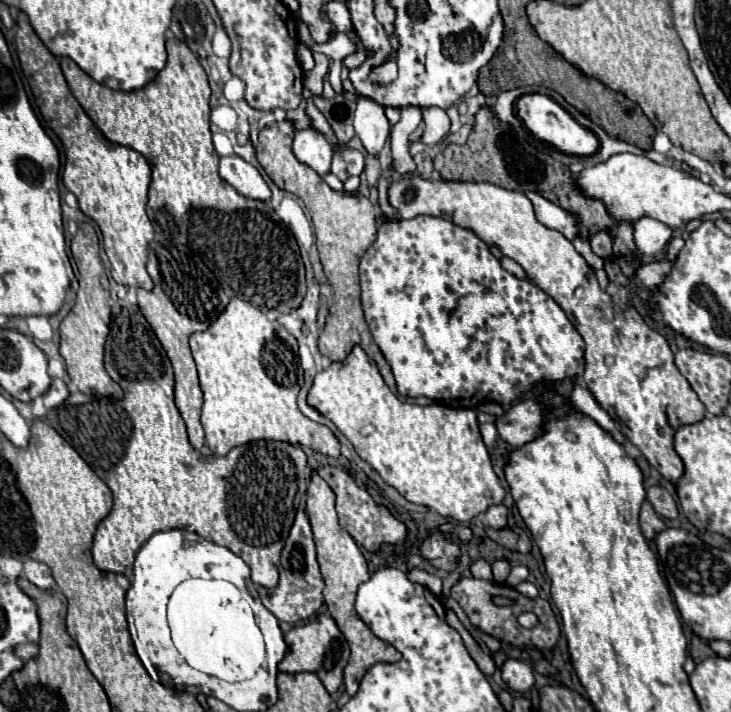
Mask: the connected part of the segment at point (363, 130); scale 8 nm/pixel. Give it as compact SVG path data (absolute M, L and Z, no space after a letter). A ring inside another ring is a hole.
M360 96L354 116L354 130L362 144L366 146L366 150L378 156L390 134L390 122L384 114L384 106L376 104L370 98Z

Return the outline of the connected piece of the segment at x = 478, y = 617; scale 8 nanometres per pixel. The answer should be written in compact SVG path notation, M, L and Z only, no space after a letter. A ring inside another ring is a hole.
M460 578L452 590L450 590L450 596L464 608L464 612L468 614L470 622L484 634L500 640L500 642L506 642L510 646L536 646L536 648L542 648L544 642L546 642L546 632L548 632L548 646L554 648L556 642L558 642L558 636L560 636L560 628L556 624L556 616L550 608L550 604L546 602L546 608L540 608L536 614L538 614L538 620L540 624L534 628L534 630L524 630L518 622L516 622L516 616L520 612L526 612L526 610L534 610L536 604L532 606L530 598L518 594L514 588L508 588L506 584L494 584L494 582L488 582L488 580L476 580L476 578ZM496 596L504 596L508 598L512 604L510 606L496 606L494 604L494 598Z

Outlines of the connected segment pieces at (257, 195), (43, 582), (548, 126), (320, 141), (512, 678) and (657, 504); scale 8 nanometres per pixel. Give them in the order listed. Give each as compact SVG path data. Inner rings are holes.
M236 154L230 158L220 158L220 178L226 180L238 194L246 198L268 202L272 196L260 172Z
M24 560L22 564L22 574L32 582L36 584L38 588L42 590L48 590L48 588L54 588L54 578L50 574L50 568L44 564L44 562L36 562L36 560Z
M526 94L522 100L516 104L516 112L522 118L524 126L540 140L552 144L564 154L576 154L576 156L592 156L598 150L598 138L580 126L562 106L558 106L552 98L542 96L542 94Z
M298 130L294 136L294 154L318 176L326 176L330 172L330 162L334 156L332 144L318 130Z
M506 660L502 666L502 680L508 684L510 690L526 694L534 688L534 674L528 664L522 660Z
M662 486L648 488L646 498L654 506L654 510L658 512L658 516L662 516L662 518L676 518L678 516L678 508L676 508L674 498Z

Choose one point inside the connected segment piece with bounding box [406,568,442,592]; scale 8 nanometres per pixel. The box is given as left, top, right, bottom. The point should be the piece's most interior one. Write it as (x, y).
(416, 575)

